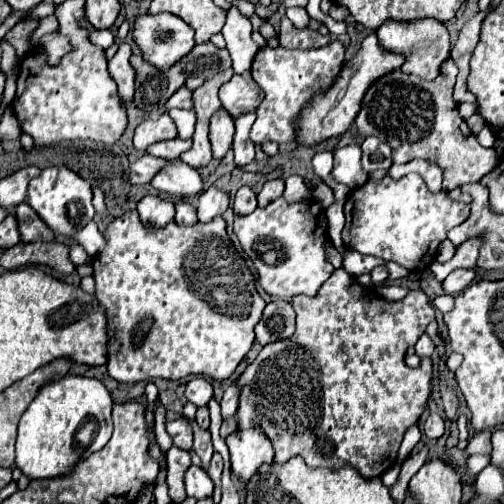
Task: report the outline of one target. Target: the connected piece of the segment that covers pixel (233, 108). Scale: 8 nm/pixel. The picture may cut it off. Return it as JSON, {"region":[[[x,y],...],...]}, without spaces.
{"region":[[[245,72],[245,74],[235,74],[227,84],[221,86],[219,100],[221,100],[223,108],[233,118],[237,118],[241,114],[255,112],[263,100],[263,94],[261,94],[261,88],[257,86],[257,82],[253,80],[251,72]]]}

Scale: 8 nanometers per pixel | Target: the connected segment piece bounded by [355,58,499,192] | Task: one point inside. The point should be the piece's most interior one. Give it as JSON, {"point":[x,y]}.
{"point":[418,118]}

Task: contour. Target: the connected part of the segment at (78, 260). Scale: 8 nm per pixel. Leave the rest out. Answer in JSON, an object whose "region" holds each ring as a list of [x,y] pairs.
{"region":[[[72,244],[69,246],[69,256],[76,267],[82,264],[87,264],[87,262],[91,262],[92,260],[92,257],[86,253],[83,247],[77,244]]]}

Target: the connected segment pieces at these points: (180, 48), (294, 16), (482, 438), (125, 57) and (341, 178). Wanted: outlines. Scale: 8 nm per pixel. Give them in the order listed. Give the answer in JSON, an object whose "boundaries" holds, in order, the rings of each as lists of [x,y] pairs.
{"boundaries":[[[[171,14],[139,16],[133,36],[141,48],[141,56],[157,70],[167,70],[195,46],[193,28]]],[[[287,8],[287,18],[293,22],[295,28],[299,30],[305,30],[311,22],[311,16],[307,14],[305,8]]],[[[483,430],[483,432],[477,432],[469,444],[467,444],[467,454],[473,456],[473,454],[485,454],[489,456],[491,454],[491,430]]],[[[123,42],[117,50],[117,54],[109,60],[109,74],[113,76],[113,80],[119,86],[119,96],[121,96],[123,104],[131,102],[133,94],[135,94],[135,76],[137,76],[137,72],[129,64],[129,58],[131,58],[131,48],[129,48],[127,42]]],[[[349,144],[349,146],[343,146],[343,148],[335,150],[335,162],[333,162],[331,176],[337,182],[347,184],[351,190],[367,182],[369,176],[361,168],[361,148],[359,148],[359,144]]]]}

